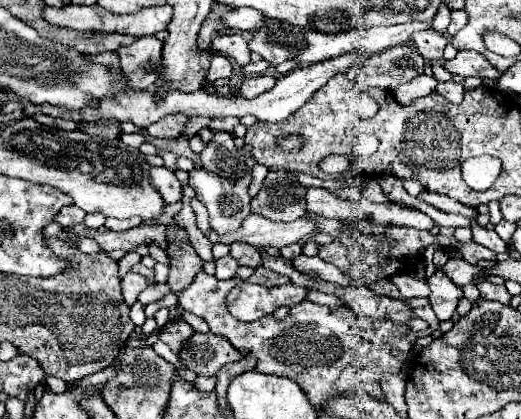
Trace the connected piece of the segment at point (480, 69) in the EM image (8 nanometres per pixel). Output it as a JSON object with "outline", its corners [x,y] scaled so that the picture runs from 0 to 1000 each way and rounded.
{"outline":[[[879,124],[875,138],[852,148],[852,162],[864,177],[883,177],[883,181],[921,181],[944,191],[960,186],[960,177],[917,124]]]}

